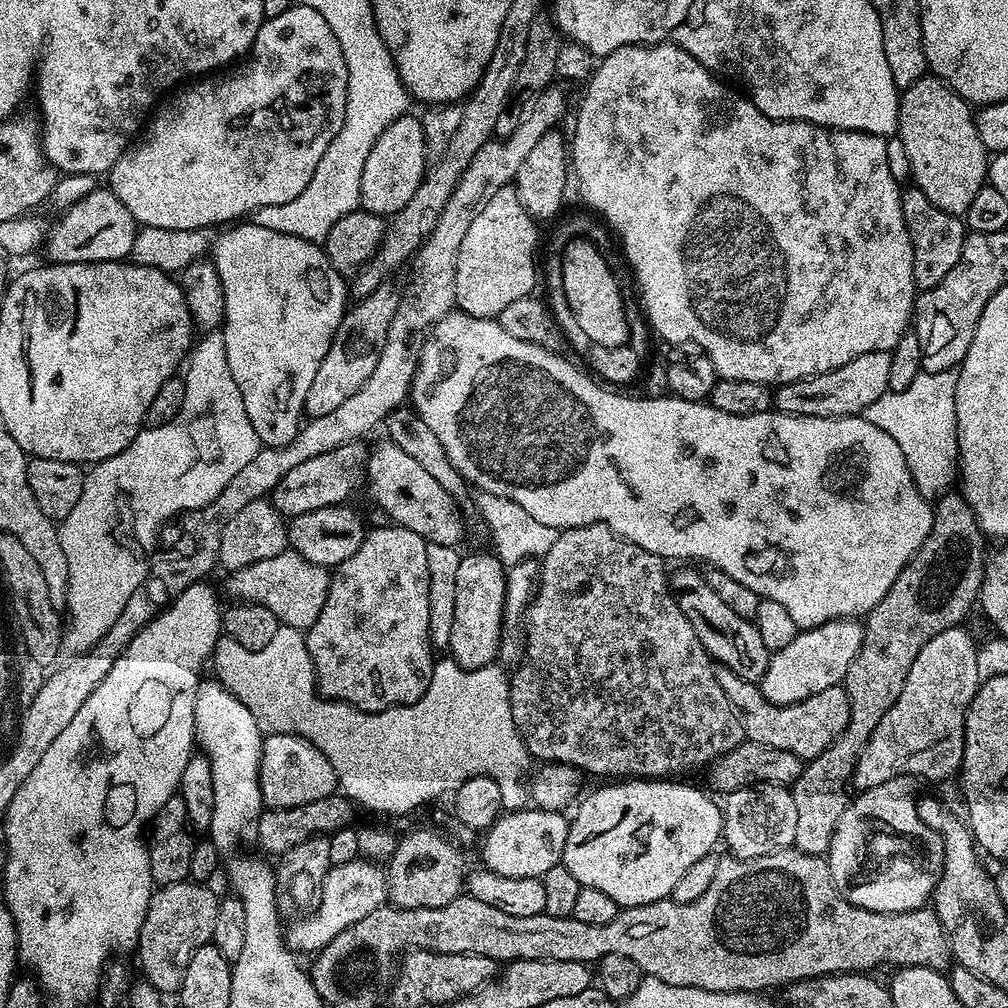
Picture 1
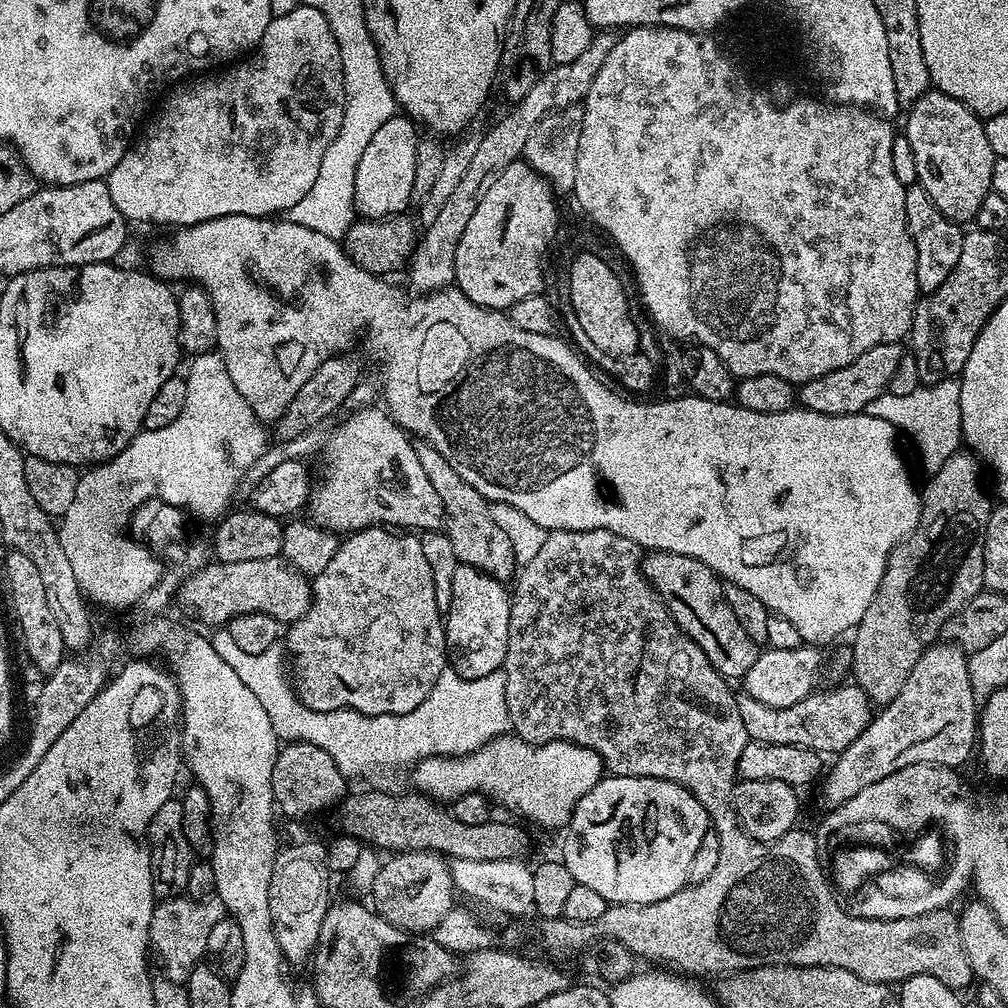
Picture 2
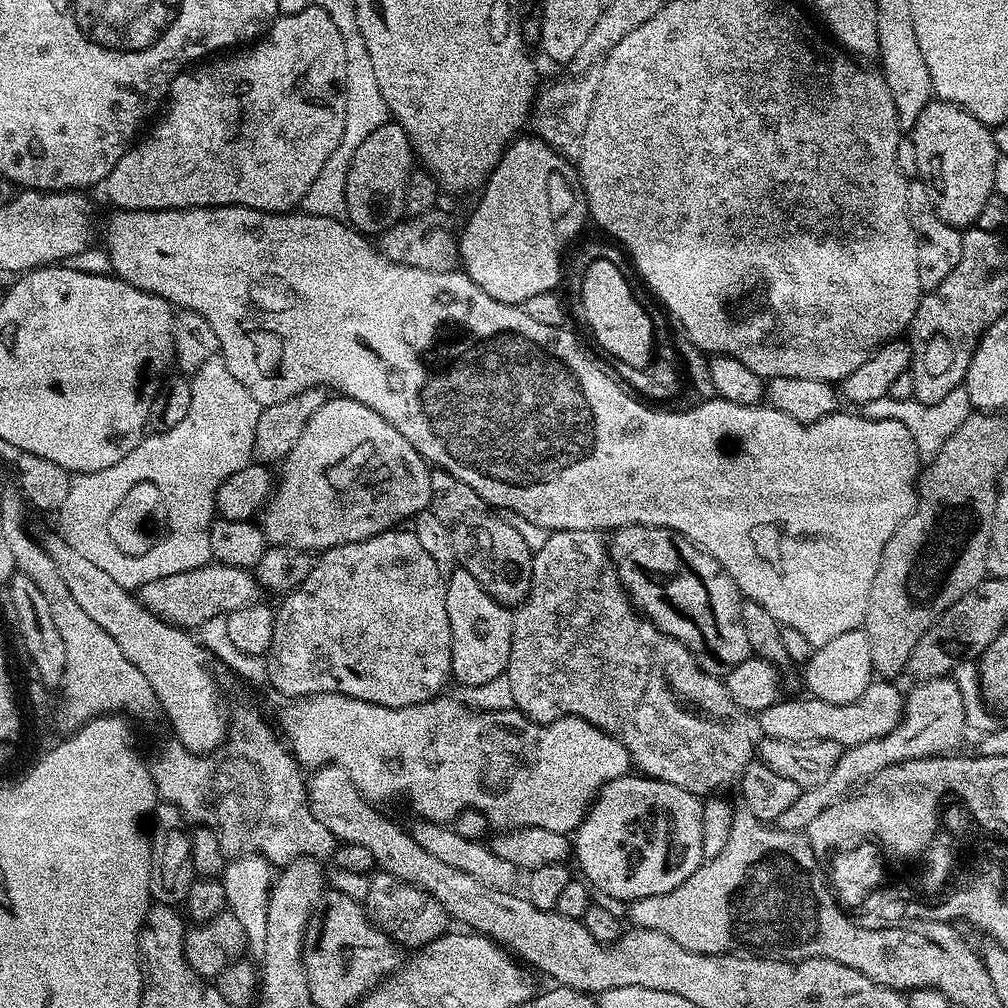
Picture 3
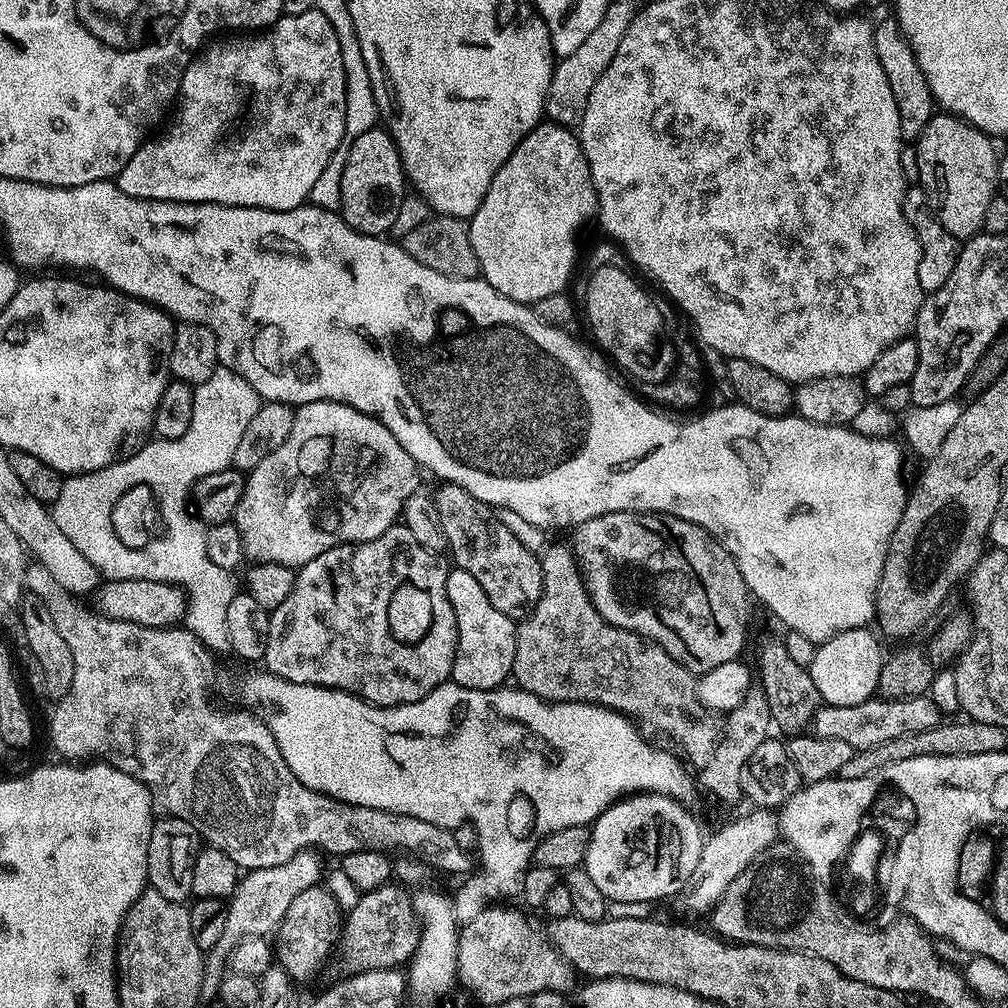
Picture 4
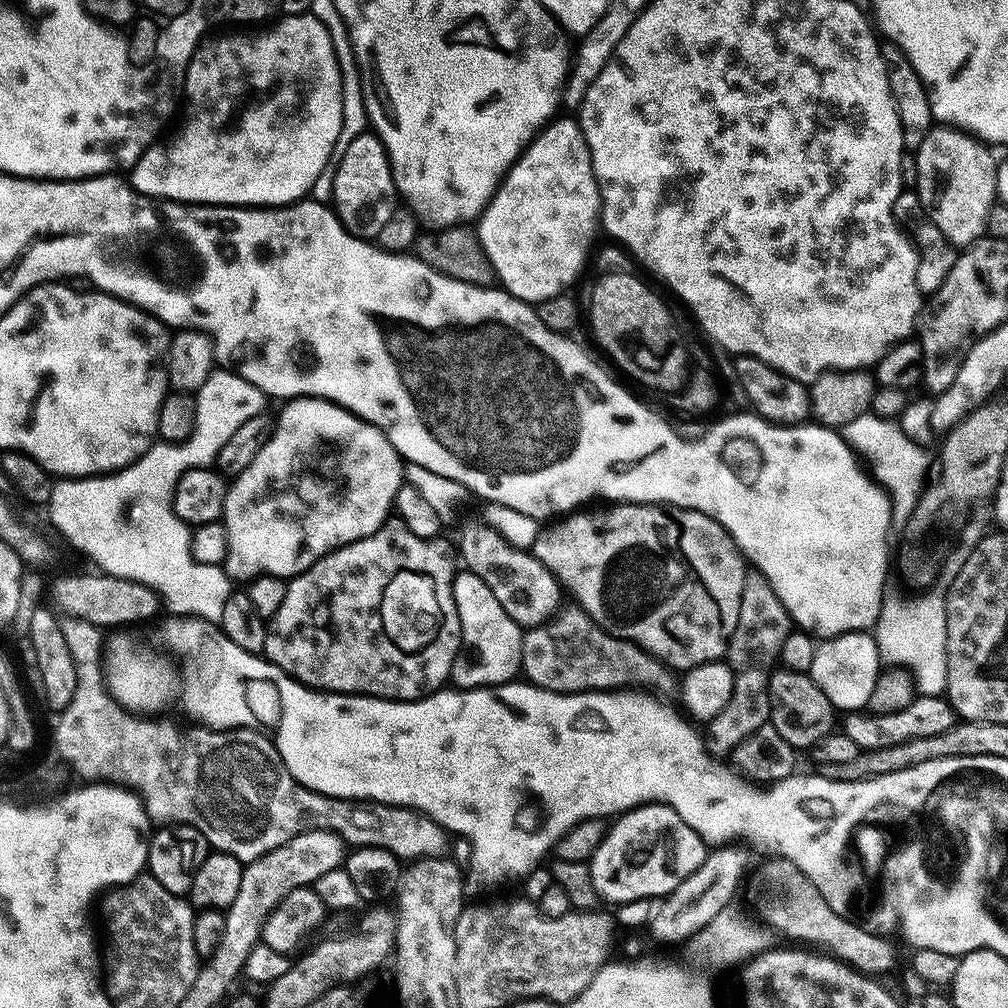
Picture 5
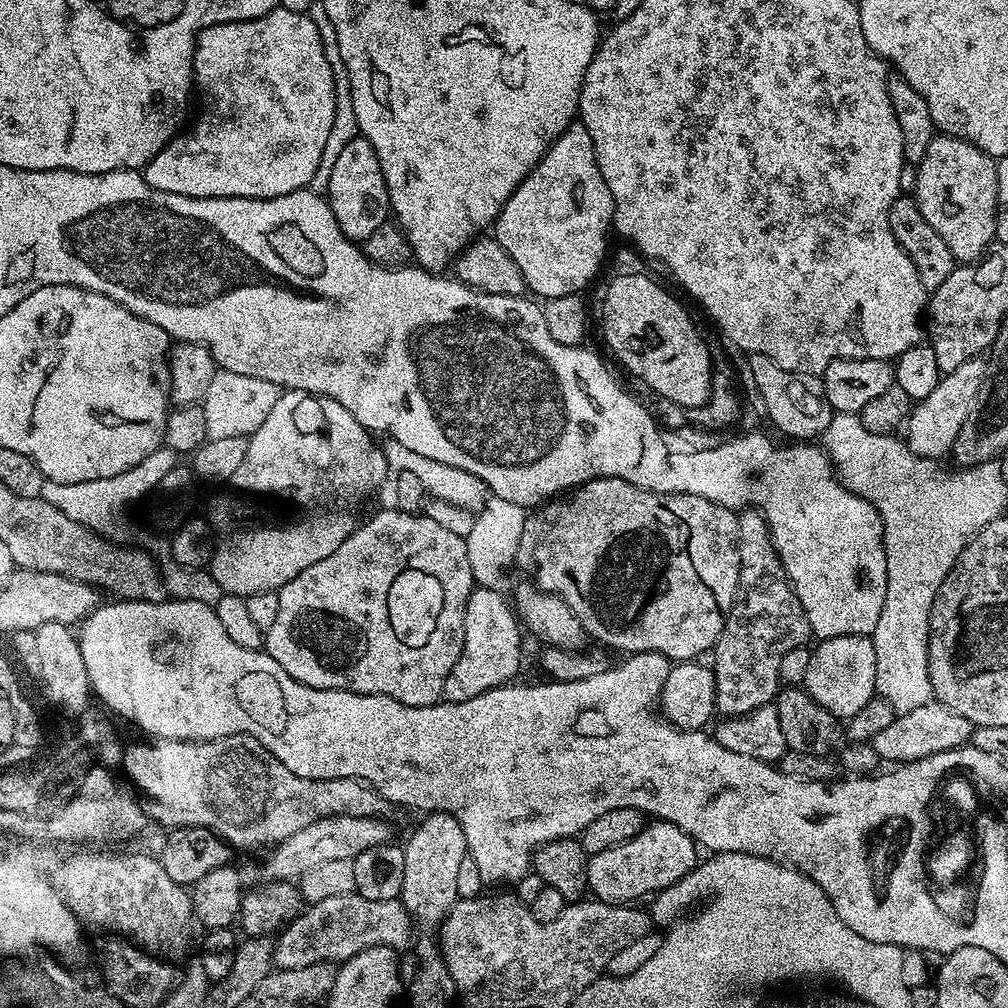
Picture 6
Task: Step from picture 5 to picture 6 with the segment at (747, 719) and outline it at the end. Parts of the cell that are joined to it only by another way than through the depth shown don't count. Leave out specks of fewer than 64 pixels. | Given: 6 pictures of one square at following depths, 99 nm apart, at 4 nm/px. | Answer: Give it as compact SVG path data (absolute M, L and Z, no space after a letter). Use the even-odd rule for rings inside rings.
M744 510L739 513L738 542L740 543L740 591L736 593L736 600L732 603L732 609L726 618L722 634L716 639L716 647L714 649L714 657L716 656L716 664L714 663L716 674L716 712L724 718L741 716L750 710L761 708L764 704L773 703L782 687L780 675L778 674L778 662L782 662L782 654L786 654L789 650L794 650L795 648L805 647L813 639L812 627L806 618L806 610L802 610L802 602L798 602L796 591L792 589L792 584L784 572L784 563L780 561L780 555L777 554L775 546L772 545L772 535L768 533L768 521L764 519L759 511Z

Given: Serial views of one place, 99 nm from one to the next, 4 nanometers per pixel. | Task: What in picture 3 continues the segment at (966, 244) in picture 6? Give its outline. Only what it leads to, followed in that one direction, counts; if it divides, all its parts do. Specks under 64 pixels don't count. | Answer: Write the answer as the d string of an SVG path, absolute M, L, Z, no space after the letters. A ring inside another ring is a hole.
M936 98L918 114L910 136L919 179L928 187L937 214L955 228L973 227L982 206L986 206L986 198L994 195L994 166L998 153L989 125L975 120L966 109Z

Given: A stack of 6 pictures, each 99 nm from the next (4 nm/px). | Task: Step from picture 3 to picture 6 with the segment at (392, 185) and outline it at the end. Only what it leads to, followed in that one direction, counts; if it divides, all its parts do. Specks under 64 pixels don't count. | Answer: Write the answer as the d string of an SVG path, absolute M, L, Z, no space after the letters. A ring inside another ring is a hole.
M356 135L334 162L334 170L330 173L330 182L326 199L342 234L353 242L362 242L378 230L378 226L389 223L390 205L388 191L382 174L382 166L378 162L378 154L374 154L374 146L364 136Z

